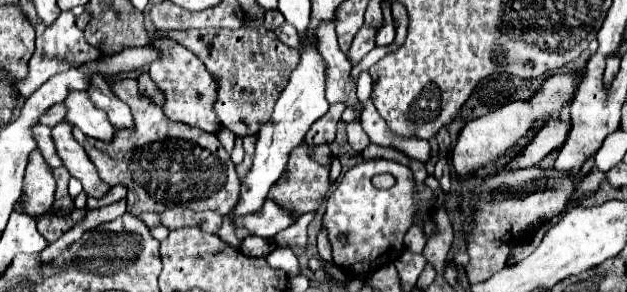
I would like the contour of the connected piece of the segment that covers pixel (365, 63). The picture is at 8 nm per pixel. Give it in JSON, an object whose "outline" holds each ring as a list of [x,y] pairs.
{"outline":[[[387,46],[387,48],[373,48],[373,50],[371,50],[371,52],[369,52],[369,54],[359,62],[359,64],[353,66],[353,70],[351,70],[351,80],[357,84],[359,74],[365,72],[365,70],[369,70],[369,68],[371,68],[379,58],[383,58],[391,48],[393,48],[393,46]]]}

